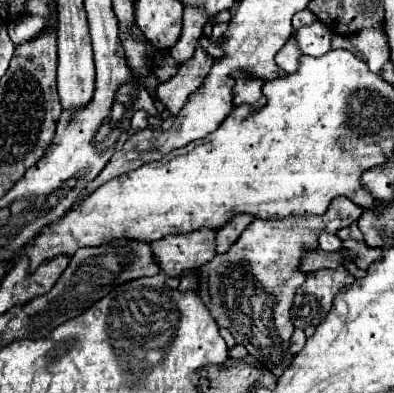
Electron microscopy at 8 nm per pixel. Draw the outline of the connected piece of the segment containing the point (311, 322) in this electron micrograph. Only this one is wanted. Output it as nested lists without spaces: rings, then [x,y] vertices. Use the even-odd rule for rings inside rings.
[[[343,266],[335,270],[311,272],[305,278],[305,282],[297,288],[297,294],[293,298],[291,310],[293,326],[305,330],[307,326],[317,326],[319,322],[323,322],[323,318],[331,310],[333,298],[339,292],[339,288],[351,282],[353,276]]]

